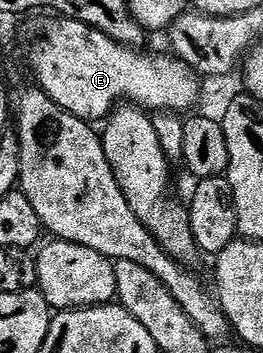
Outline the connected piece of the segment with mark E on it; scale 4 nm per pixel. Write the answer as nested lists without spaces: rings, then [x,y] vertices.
[[[32,16],[28,20],[20,30],[20,42],[28,46],[35,85],[83,122],[103,123],[123,102],[149,112],[185,112],[197,105],[201,79],[171,53],[147,54],[147,49],[123,46],[73,18]]]

